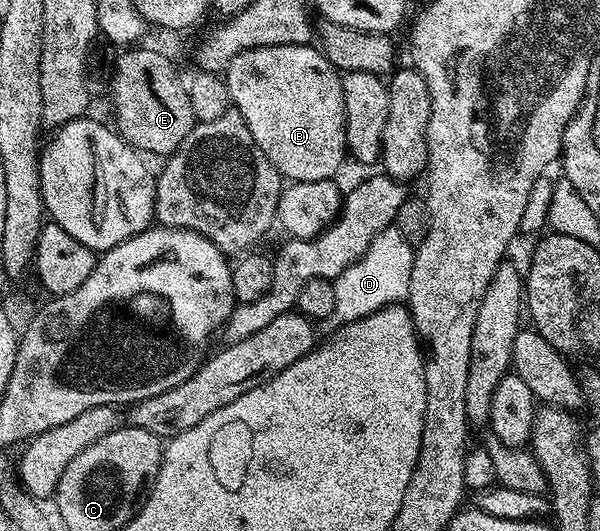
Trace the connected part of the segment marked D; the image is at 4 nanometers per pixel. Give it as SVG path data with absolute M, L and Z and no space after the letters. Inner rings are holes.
M388 226L374 240L367 251L333 280L334 315L329 320L331 328L365 318L388 305L405 302L409 293L410 271L413 270L415 248L403 239L395 226Z

